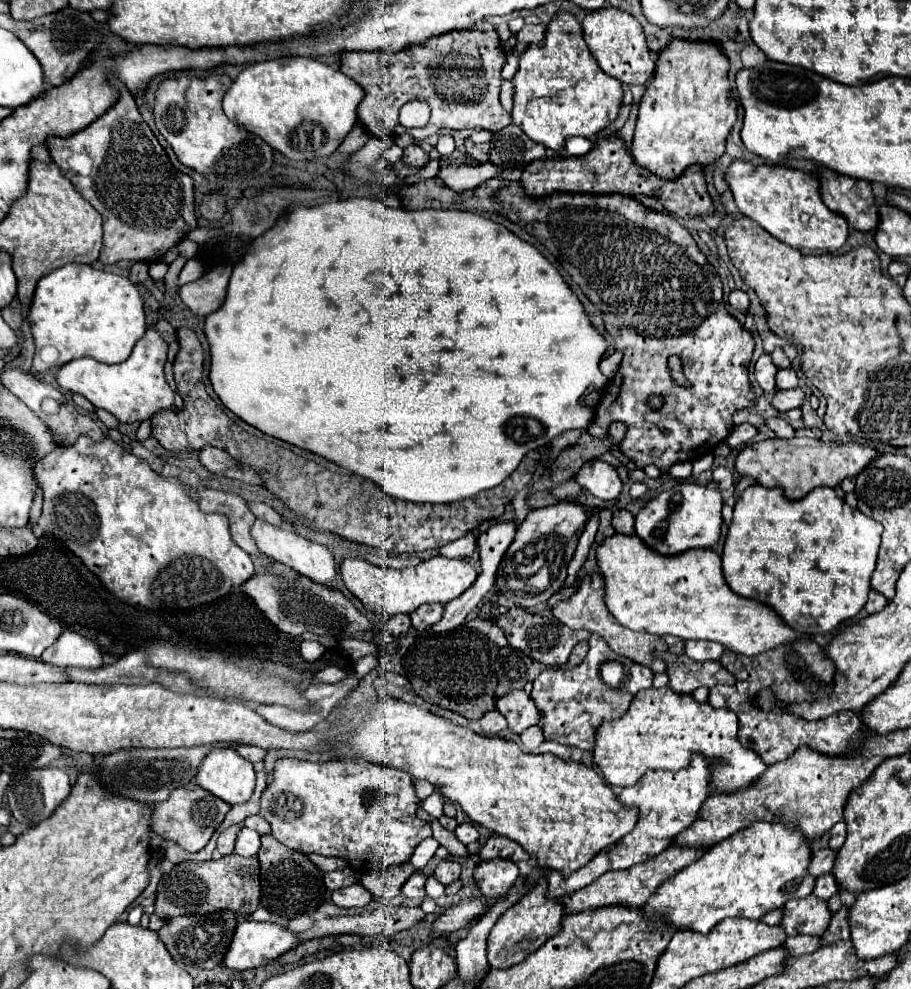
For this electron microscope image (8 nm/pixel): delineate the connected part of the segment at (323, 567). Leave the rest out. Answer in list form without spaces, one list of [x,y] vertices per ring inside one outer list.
[[[257,518],[251,526],[251,536],[257,544],[257,548],[269,556],[271,560],[277,560],[277,562],[283,562],[287,566],[291,566],[293,570],[297,570],[299,574],[305,574],[307,578],[313,578],[315,582],[321,582],[321,584],[331,584],[331,580],[335,578],[337,570],[335,570],[335,560],[331,556],[331,552],[317,544],[317,542],[311,542],[295,532],[289,532],[289,530],[281,530],[281,528],[275,528],[273,524]]]

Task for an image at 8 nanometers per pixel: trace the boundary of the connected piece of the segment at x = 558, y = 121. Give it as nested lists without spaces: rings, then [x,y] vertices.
[[[565,12],[549,22],[541,42],[531,44],[521,54],[521,64],[513,80],[513,124],[517,124],[533,142],[555,152],[561,152],[565,140],[571,136],[591,138],[613,124],[623,102],[621,82],[599,68],[583,40],[581,24]]]

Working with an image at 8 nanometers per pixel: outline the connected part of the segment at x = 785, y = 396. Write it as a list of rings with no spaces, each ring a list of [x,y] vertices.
[[[793,388],[793,390],[777,390],[773,396],[773,406],[779,412],[787,412],[791,408],[799,408],[803,404],[803,390]]]

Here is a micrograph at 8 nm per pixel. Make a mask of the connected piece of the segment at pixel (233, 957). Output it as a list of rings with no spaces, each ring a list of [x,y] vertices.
[[[241,920],[235,928],[233,944],[223,958],[223,966],[237,972],[253,970],[279,958],[297,944],[297,936],[279,924]]]

